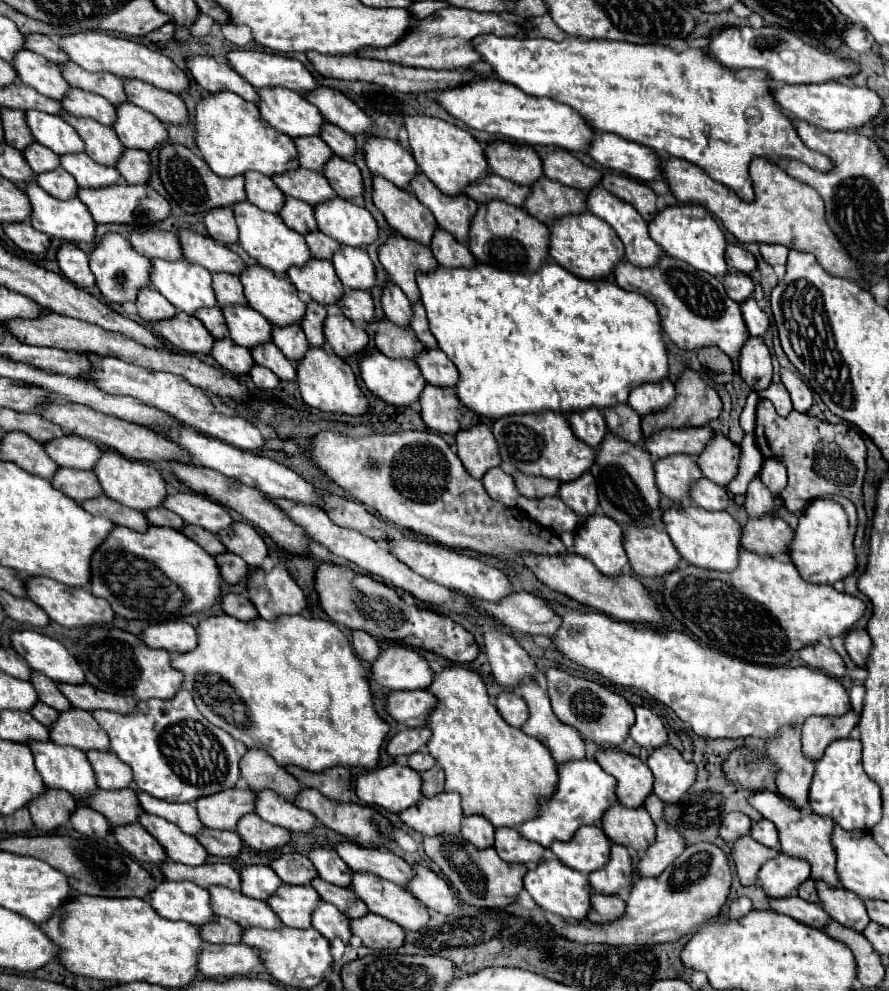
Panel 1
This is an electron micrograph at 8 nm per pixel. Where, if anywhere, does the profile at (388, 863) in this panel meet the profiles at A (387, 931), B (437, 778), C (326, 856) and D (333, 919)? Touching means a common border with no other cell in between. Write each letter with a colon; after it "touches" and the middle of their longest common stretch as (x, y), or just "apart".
A: apart
B: apart
C: touches (344, 861)
D: apart

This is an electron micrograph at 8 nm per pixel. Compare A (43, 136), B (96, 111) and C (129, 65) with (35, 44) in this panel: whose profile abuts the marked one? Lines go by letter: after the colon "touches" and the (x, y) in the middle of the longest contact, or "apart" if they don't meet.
A: apart
B: apart
C: touches (62, 50)

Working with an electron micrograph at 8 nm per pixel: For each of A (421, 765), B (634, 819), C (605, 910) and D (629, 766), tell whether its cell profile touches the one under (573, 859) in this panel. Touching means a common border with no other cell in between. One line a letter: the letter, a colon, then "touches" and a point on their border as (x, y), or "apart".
A: apart
B: touches (605, 834)
C: apart
D: apart

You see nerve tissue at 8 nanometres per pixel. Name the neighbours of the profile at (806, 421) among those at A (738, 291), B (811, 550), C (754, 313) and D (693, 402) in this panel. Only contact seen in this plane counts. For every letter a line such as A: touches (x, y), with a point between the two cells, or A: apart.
A: apart
B: touches (814, 500)
C: apart
D: apart

